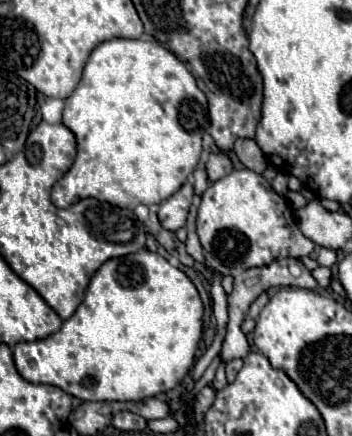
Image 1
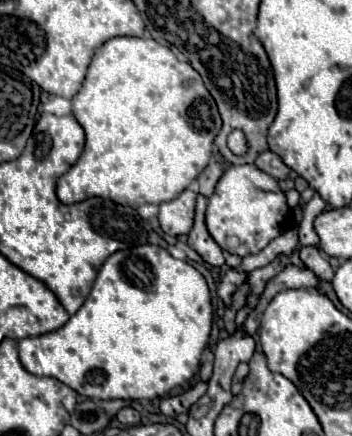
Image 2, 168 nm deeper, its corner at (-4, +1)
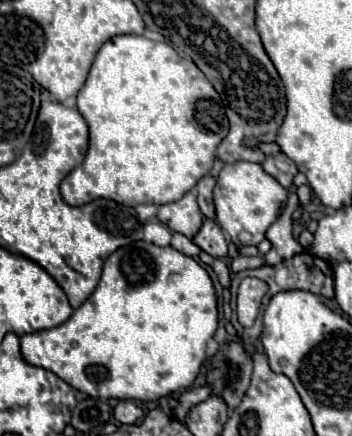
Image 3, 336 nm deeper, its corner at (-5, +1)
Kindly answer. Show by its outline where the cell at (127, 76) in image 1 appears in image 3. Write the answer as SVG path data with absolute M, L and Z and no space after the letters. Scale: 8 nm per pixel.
M124 34L124 36L114 36L110 38L96 54L96 60L90 68L88 80L82 86L82 90L78 92L78 112L84 116L84 120L88 122L90 128L90 146L88 152L84 156L84 162L80 166L76 166L60 184L60 192L62 198L70 204L70 206L82 206L88 204L96 198L108 198L114 200L118 204L124 206L136 206L136 204L168 204L168 202L176 202L178 198L182 198L188 190L192 190L196 186L196 182L200 178L204 178L214 162L214 152L216 146L220 144L220 140L228 134L228 118L224 114L224 106L222 100L218 96L218 92L212 88L212 84L208 82L208 78L198 70L198 66L190 60L182 60L172 46L164 44L164 42L152 42L144 36L136 36L136 34Z

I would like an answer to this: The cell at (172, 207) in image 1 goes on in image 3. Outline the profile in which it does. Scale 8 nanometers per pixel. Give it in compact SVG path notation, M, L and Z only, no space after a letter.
M188 192L184 198L158 206L160 222L166 224L172 232L180 232L186 238L194 238L194 234L202 226L202 212L196 204L196 194Z

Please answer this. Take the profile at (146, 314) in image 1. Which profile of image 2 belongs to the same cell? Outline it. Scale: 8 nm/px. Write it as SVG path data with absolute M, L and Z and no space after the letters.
M143 244L143 246L129 248L129 250L119 250L119 252L111 254L105 260L105 264L101 266L101 270L97 274L97 280L93 284L91 294L87 296L83 306L69 318L69 322L65 326L61 326L55 332L47 332L47 334L41 334L41 336L35 336L35 338L19 340L19 360L25 366L25 370L29 370L31 374L57 378L63 384L67 384L69 388L73 388L75 392L79 392L83 396L89 396L89 398L101 398L101 400L111 400L111 398L143 400L145 398L145 400L155 400L155 398L161 398L161 396L169 394L173 388L177 388L183 382L191 380L199 372L201 352L203 352L203 348L209 342L211 326L213 326L213 306L211 306L211 294L209 294L205 278L189 262L173 258L165 248L155 246L155 244Z

